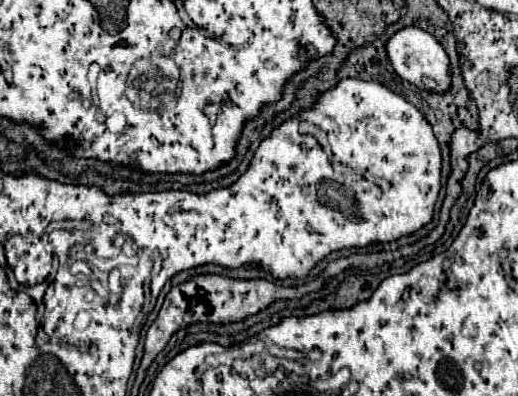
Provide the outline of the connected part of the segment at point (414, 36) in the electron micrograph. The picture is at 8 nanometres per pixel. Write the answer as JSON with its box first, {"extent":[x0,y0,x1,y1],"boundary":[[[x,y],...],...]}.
{"extent":[386,28,452,94],"boundary":[[[404,28],[404,30],[396,32],[388,40],[386,48],[388,48],[388,60],[392,62],[392,66],[394,66],[394,70],[396,70],[396,74],[400,78],[408,80],[410,84],[418,86],[420,90],[428,90],[430,88],[428,80],[430,80],[430,82],[436,82],[434,88],[432,88],[434,92],[438,92],[438,94],[450,92],[450,86],[452,86],[450,58],[448,58],[446,50],[440,46],[440,42],[432,34],[428,34],[428,32],[420,30],[420,28]]]}

